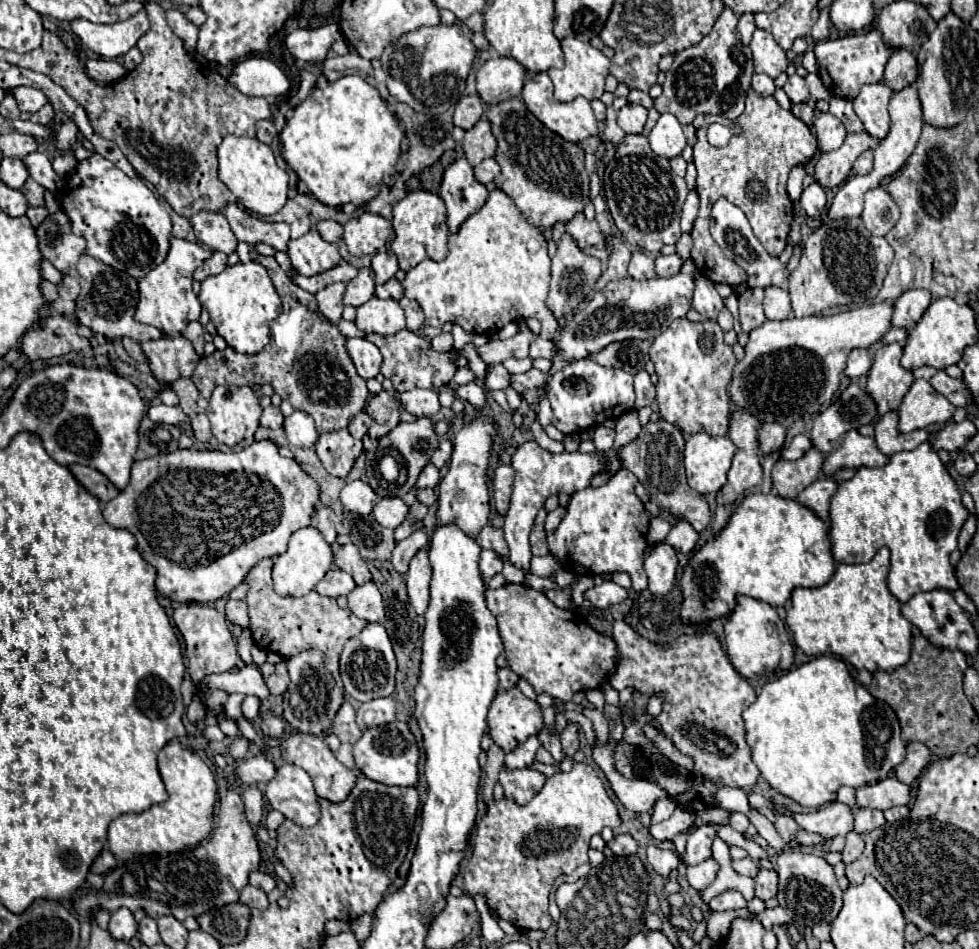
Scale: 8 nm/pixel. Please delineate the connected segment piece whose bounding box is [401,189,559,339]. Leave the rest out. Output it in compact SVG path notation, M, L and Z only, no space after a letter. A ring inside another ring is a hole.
M495 189L489 193L487 203L467 217L459 231L449 237L449 253L443 261L423 261L411 271L407 271L407 277L401 282L405 297L415 299L427 319L427 325L441 327L443 323L455 323L461 325L469 333L481 333L491 335L503 329L511 321L529 319L535 317L541 323L541 339L555 339L559 331L559 323L553 315L553 311L547 307L547 295L549 295L549 279L551 279L551 259L547 253L547 239L543 231L535 225L531 225L513 199L501 191Z

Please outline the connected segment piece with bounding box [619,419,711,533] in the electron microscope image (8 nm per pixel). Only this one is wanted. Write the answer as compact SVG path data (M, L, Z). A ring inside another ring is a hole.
M649 421L639 437L635 441L631 441L627 447L621 447L621 461L623 467L629 469L645 487L647 497L657 503L659 507L665 507L667 511L671 511L673 515L683 515L697 533L705 531L705 527L711 521L711 513L709 513L709 505L705 501L703 495L699 495L697 491L691 491L691 487L687 485L685 479L685 467L683 467L683 435L681 431L667 423L667 421Z

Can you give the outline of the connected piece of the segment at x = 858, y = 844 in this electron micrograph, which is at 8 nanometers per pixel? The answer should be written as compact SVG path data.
M847 833L847 843L845 843L845 849L843 849L843 863L845 865L849 865L849 863L853 863L861 853L863 853L863 847L865 847L865 843L863 843L863 837L861 835L857 835L857 833Z

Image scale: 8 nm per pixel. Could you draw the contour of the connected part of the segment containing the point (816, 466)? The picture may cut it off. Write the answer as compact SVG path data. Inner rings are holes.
M815 449L807 451L797 461L777 461L773 467L773 491L783 499L797 499L797 495L819 479L823 455Z

